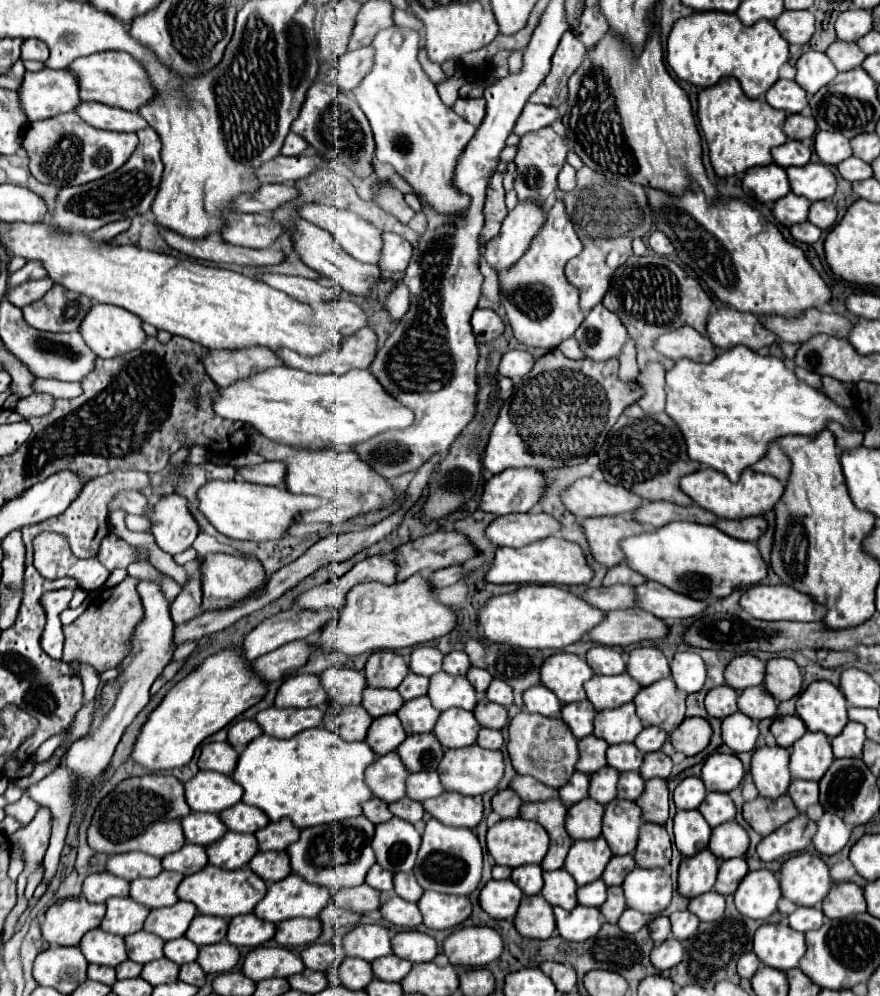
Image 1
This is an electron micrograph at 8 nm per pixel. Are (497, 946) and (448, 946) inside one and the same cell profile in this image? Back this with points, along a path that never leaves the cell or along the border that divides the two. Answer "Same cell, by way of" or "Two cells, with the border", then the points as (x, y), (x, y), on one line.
Same cell, by way of (482, 934)

